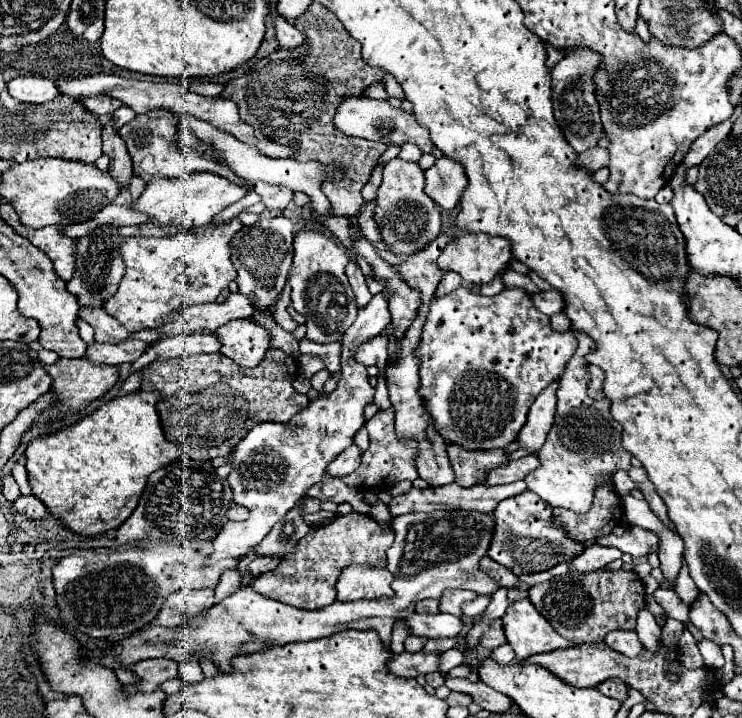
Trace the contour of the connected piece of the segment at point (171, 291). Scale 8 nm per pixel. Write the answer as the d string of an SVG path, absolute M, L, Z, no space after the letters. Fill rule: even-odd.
M233 217L225 225L207 225L173 237L127 237L119 245L125 275L119 289L107 299L105 311L115 315L127 331L141 331L155 327L161 319L173 311L183 311L187 305L213 303L237 279L229 241L241 227L243 223Z

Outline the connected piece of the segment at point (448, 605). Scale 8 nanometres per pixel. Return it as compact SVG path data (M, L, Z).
M447 589L441 599L439 599L439 609L443 613L451 613L455 617L461 617L461 605L465 601L473 601L477 597L477 593L467 591L467 589Z

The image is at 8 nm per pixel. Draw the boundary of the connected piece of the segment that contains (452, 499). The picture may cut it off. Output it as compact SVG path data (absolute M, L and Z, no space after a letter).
M515 481L509 485L497 485L497 487L487 487L487 485L475 485L475 487L461 487L457 483L449 483L443 487L427 487L427 489L411 489L405 495L393 497L389 503L389 511L391 515L403 515L403 513L431 513L435 509L443 509L443 511L453 511L453 509L463 509L463 511L479 511L479 513L493 513L495 507L499 505L499 501L511 497L511 495L519 495L527 491L527 485L523 481Z

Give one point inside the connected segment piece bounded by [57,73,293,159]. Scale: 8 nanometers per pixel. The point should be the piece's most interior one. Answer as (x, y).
(140, 95)

